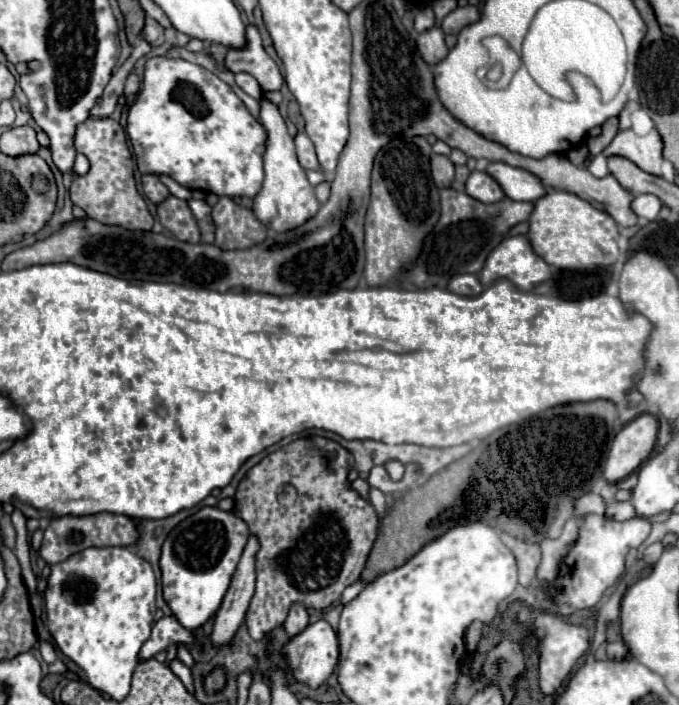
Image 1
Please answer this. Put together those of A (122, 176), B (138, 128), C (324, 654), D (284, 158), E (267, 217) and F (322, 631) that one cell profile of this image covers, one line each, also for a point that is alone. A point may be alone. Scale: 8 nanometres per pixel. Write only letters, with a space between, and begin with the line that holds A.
A
B
C F
D E

